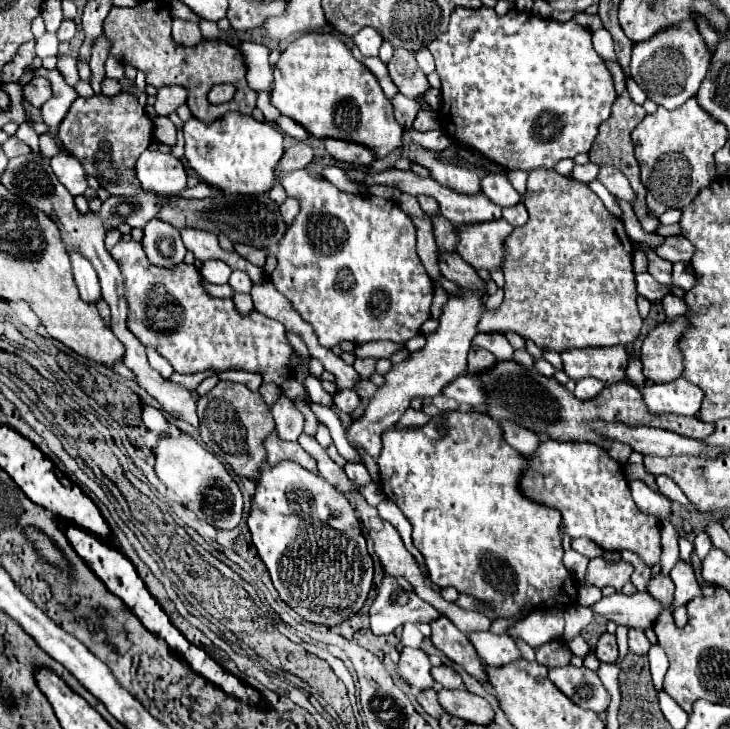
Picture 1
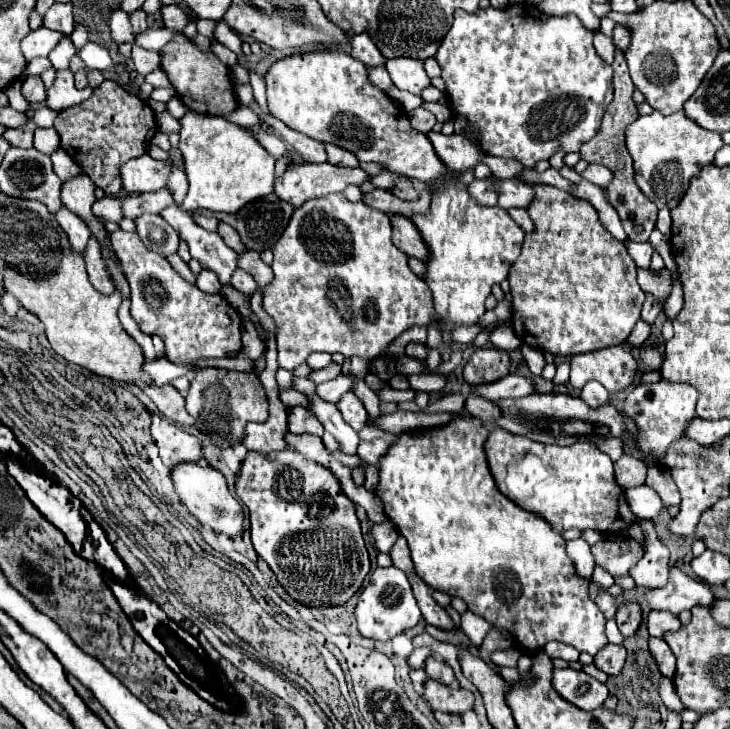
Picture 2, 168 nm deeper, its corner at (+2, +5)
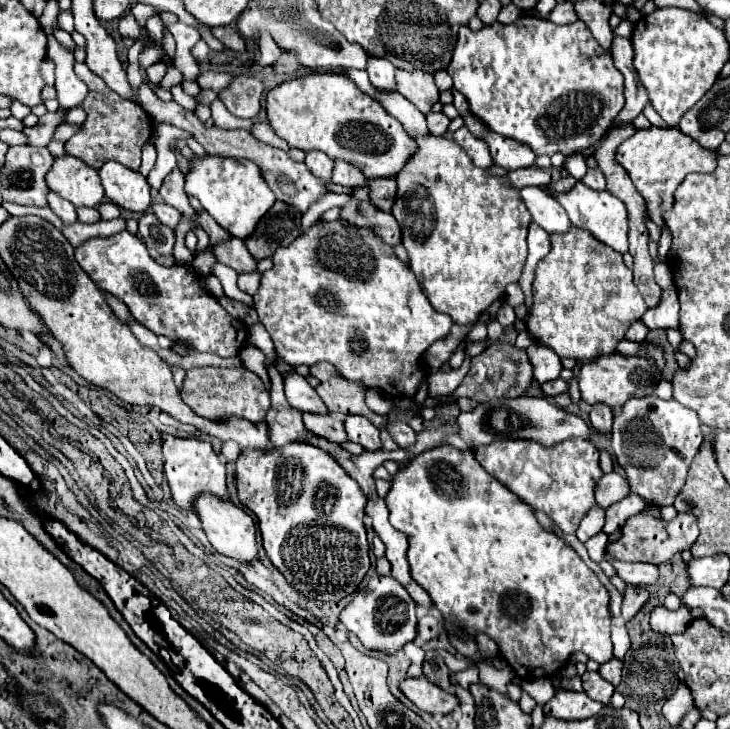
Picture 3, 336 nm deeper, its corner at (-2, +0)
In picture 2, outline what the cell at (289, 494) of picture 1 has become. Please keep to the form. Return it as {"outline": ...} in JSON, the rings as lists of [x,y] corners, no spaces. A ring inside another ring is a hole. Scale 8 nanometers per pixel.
{"outline":[[[292,449],[268,455],[248,451],[236,481],[236,495],[250,511],[250,537],[256,553],[268,563],[278,583],[294,601],[316,609],[336,607],[344,605],[360,589],[370,571],[368,551],[360,533],[356,507],[342,493],[336,477],[328,469]]]}

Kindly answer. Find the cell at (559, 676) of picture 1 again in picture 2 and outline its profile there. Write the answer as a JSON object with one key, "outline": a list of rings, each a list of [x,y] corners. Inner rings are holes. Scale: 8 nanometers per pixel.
{"outline":[[[572,667],[554,669],[552,671],[554,689],[566,697],[572,705],[578,705],[584,711],[592,711],[602,707],[604,699],[610,695],[608,687],[598,679],[586,675],[584,671],[576,671]]]}

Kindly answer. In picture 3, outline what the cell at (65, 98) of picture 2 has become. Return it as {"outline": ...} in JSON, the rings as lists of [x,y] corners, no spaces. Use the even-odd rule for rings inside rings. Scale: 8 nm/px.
{"outline":[[[52,34],[48,36],[48,58],[56,64],[56,90],[62,108],[76,108],[84,102],[88,86],[74,74],[72,50],[64,48]]]}

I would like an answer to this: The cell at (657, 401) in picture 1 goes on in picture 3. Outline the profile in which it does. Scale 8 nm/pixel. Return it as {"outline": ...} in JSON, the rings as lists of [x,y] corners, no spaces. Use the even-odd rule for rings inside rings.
{"outline":[[[658,396],[632,398],[614,416],[612,456],[624,470],[632,494],[644,498],[652,508],[664,508],[672,506],[678,490],[682,490],[702,436],[698,414],[680,402],[660,400]]]}

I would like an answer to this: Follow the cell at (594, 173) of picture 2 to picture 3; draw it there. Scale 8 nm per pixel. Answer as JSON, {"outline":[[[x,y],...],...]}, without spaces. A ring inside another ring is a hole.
{"outline":[[[588,168],[588,172],[584,174],[582,182],[584,182],[586,186],[590,186],[592,190],[606,190],[604,174],[602,174],[602,170],[598,170],[598,168]]]}

